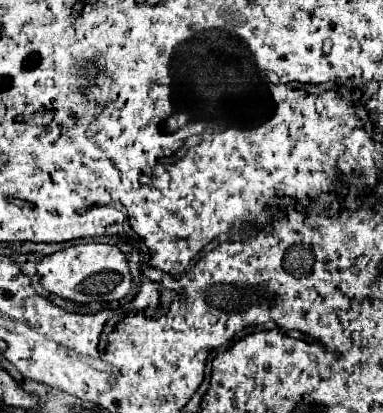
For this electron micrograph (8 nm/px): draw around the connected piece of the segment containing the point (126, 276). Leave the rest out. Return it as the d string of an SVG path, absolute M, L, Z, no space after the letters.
M77 244L45 256L37 264L37 274L47 292L63 296L73 302L115 302L125 298L133 288L133 276L125 254L111 244Z

